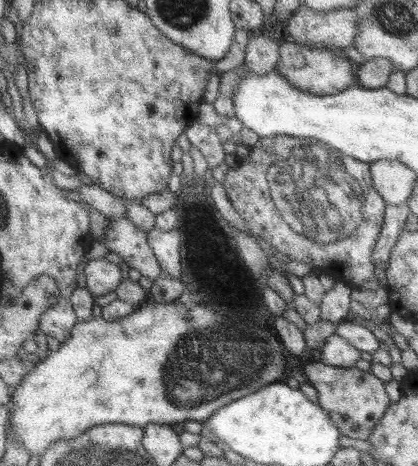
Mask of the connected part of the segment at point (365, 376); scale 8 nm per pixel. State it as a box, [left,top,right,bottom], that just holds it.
[304,357,391,440]

